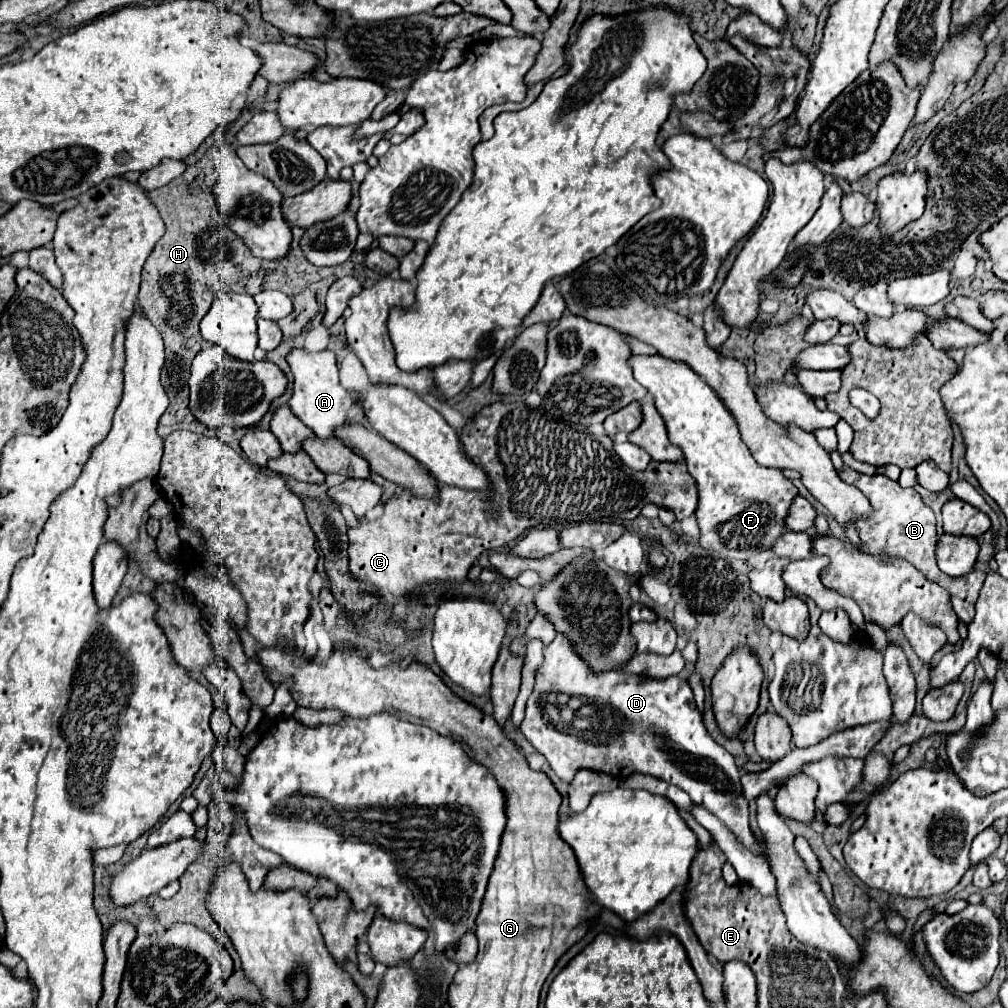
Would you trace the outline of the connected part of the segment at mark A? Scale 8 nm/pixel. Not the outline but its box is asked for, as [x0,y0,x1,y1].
[287,349,353,439]

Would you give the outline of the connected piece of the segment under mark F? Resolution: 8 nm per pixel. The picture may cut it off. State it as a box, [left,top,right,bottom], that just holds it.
[629,355,797,559]

